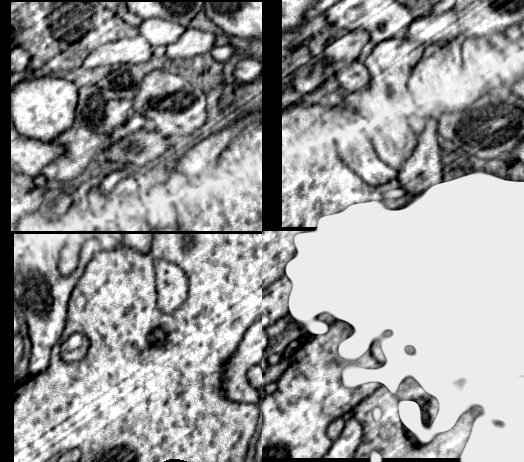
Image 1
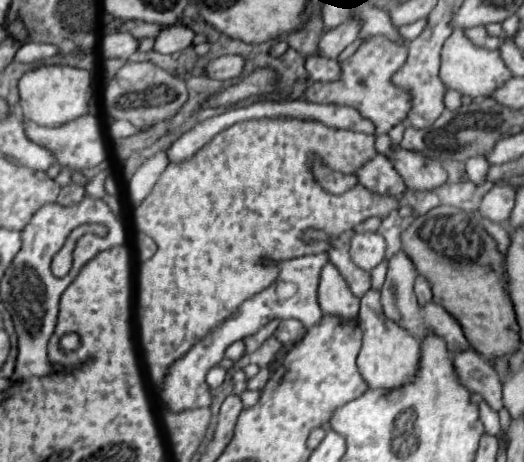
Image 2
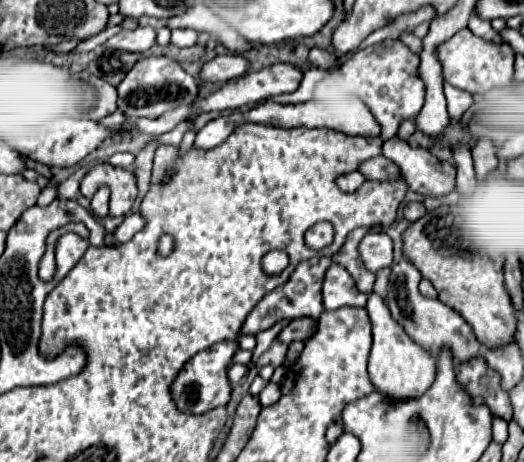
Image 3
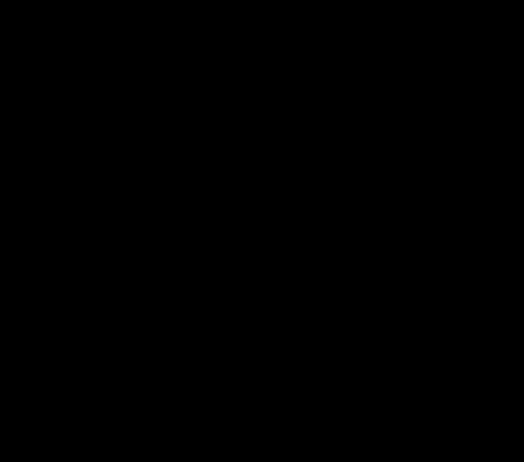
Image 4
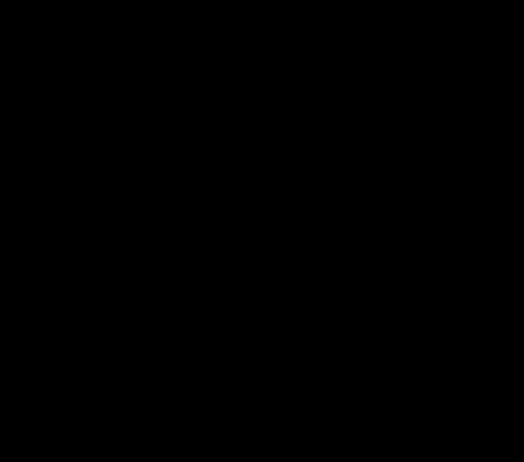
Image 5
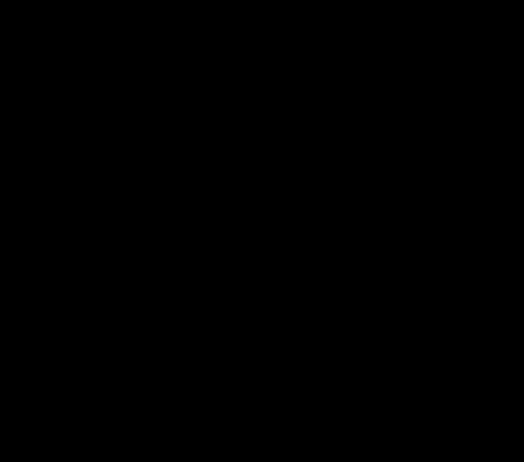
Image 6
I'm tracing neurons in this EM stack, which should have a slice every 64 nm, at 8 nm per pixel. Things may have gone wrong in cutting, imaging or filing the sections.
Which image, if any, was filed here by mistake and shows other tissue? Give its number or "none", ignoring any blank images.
none

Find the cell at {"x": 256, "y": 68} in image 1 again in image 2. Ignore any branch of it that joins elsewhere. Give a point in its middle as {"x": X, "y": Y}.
{"x": 227, "y": 69}

